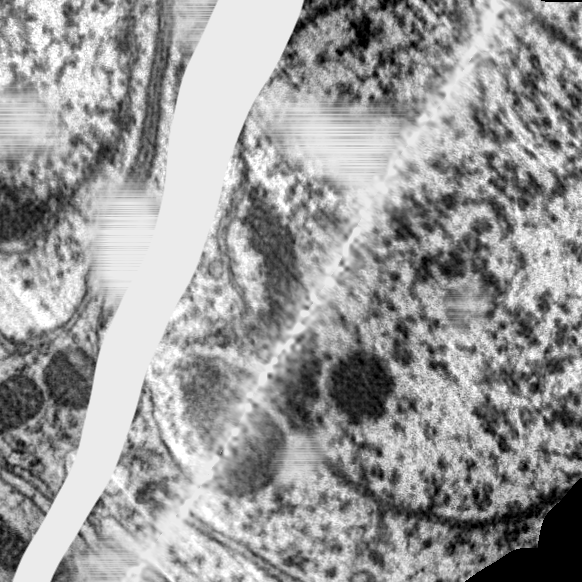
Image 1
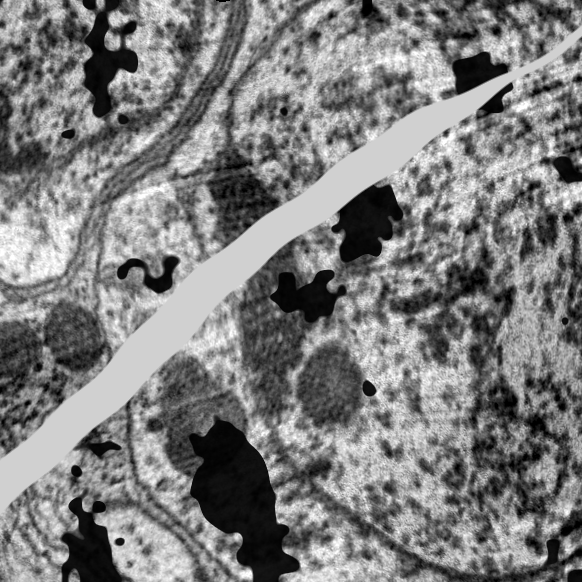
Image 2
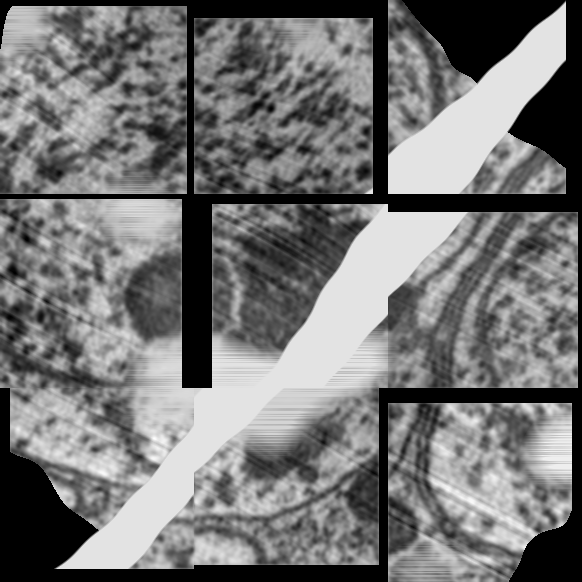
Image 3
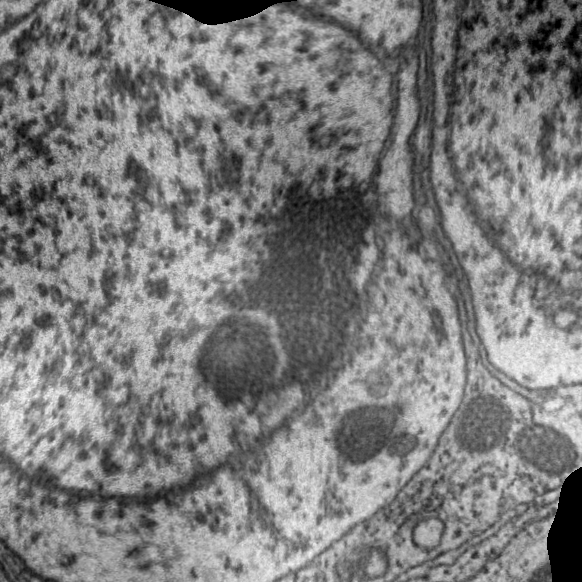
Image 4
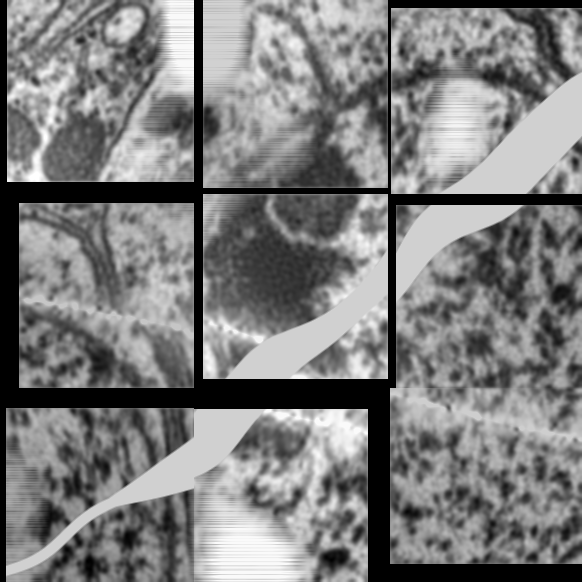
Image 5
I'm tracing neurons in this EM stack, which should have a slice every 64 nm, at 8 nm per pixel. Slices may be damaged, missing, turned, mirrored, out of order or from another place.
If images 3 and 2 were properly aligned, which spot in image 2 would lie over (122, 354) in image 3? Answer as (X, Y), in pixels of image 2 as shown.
(330, 458)

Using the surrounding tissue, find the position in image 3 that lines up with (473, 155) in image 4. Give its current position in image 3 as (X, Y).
(503, 305)

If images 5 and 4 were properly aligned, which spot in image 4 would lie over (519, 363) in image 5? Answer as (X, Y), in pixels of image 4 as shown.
(79, 259)

